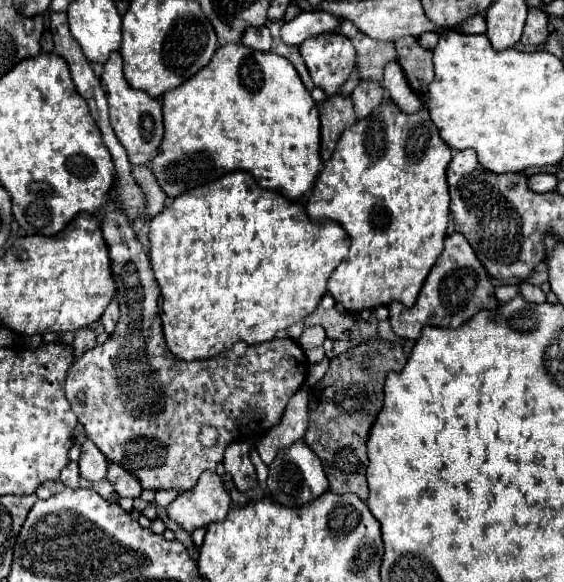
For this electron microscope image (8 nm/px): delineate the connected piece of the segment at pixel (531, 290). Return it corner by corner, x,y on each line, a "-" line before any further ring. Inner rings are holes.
524,281
524,283
518,283
518,289
520,289
520,295
524,295
524,299
528,303
544,303
546,301
546,295
536,285
530,285

